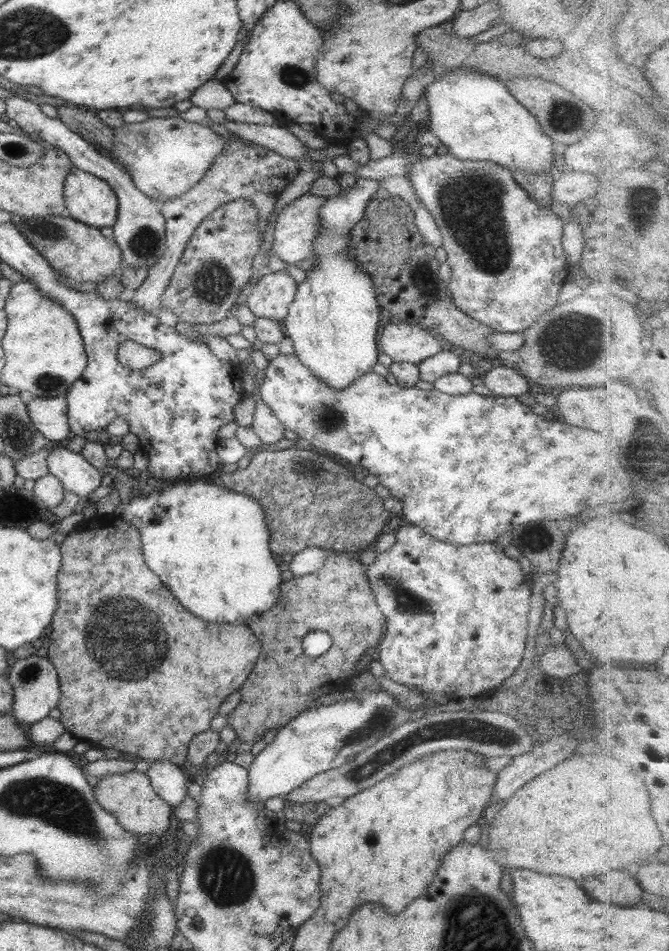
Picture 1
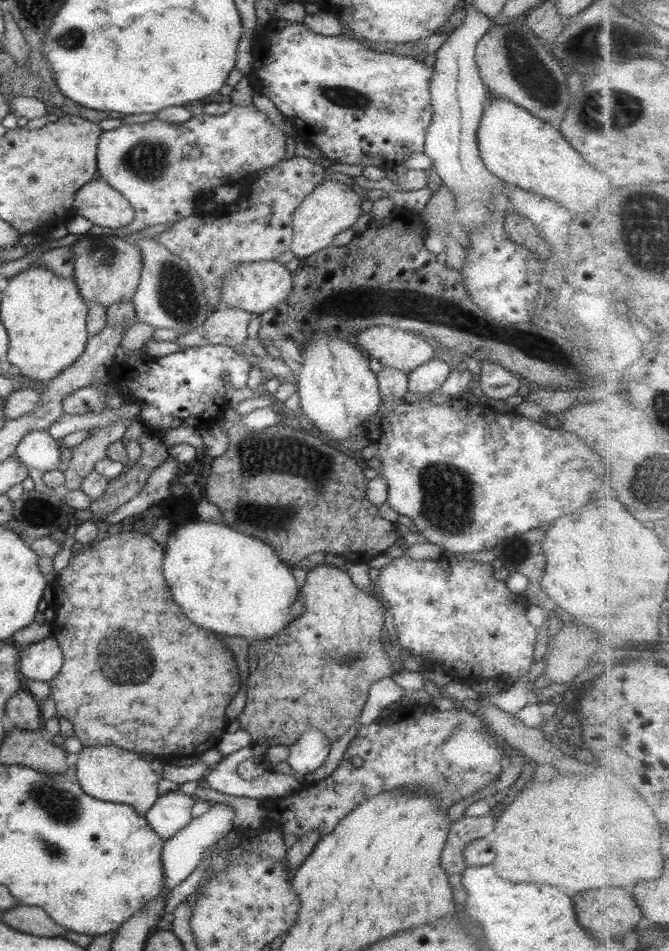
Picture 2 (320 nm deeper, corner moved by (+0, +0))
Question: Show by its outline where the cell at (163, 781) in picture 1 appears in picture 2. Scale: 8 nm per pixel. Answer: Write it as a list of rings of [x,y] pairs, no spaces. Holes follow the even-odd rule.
[[[169,791],[160,795],[157,801],[142,817],[150,829],[163,841],[177,834],[192,819],[191,808],[195,800],[181,791]]]

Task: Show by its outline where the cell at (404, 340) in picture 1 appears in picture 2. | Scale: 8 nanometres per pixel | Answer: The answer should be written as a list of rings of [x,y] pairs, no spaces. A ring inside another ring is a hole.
[[[373,326],[352,341],[368,358],[375,358],[382,367],[396,368],[403,374],[433,359],[433,345],[403,329]]]

